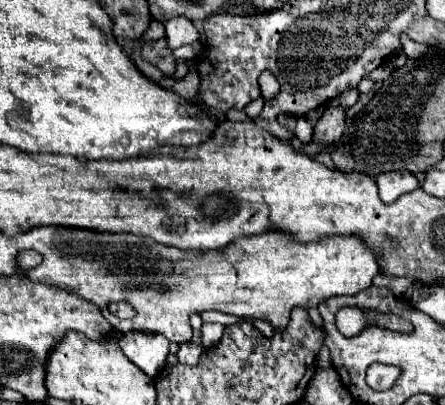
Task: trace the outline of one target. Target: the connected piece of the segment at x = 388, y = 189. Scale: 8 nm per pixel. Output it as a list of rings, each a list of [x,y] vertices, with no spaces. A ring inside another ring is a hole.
[[[384,172],[376,176],[378,188],[380,188],[380,198],[384,202],[394,202],[398,200],[402,194],[412,192],[418,188],[418,180],[414,174],[410,172]]]

